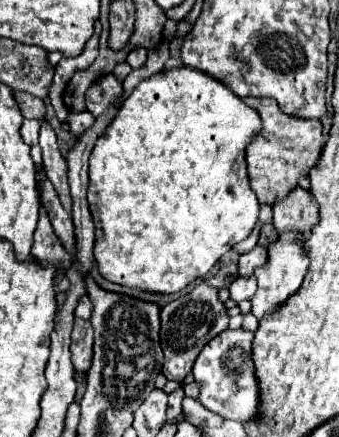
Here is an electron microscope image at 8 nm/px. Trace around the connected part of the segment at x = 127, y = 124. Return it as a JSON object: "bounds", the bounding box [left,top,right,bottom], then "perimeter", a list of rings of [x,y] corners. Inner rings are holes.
{"bounds":[87,65,261,293],"perimeter":[[[185,65],[173,67],[167,71],[159,71],[151,75],[149,79],[141,81],[133,93],[123,101],[119,107],[115,119],[105,129],[105,135],[97,139],[91,157],[89,157],[89,189],[87,189],[87,201],[89,209],[97,227],[97,239],[95,239],[95,259],[99,265],[99,273],[113,281],[127,285],[131,289],[147,289],[155,293],[177,293],[183,287],[187,287],[193,279],[203,277],[219,259],[225,255],[233,245],[247,239],[257,223],[259,217],[259,201],[257,195],[249,187],[247,177],[247,163],[245,163],[245,147],[261,133],[261,117],[257,111],[243,103],[239,95],[235,95],[225,83],[221,83],[217,77],[207,75],[197,69],[189,69]]]}

